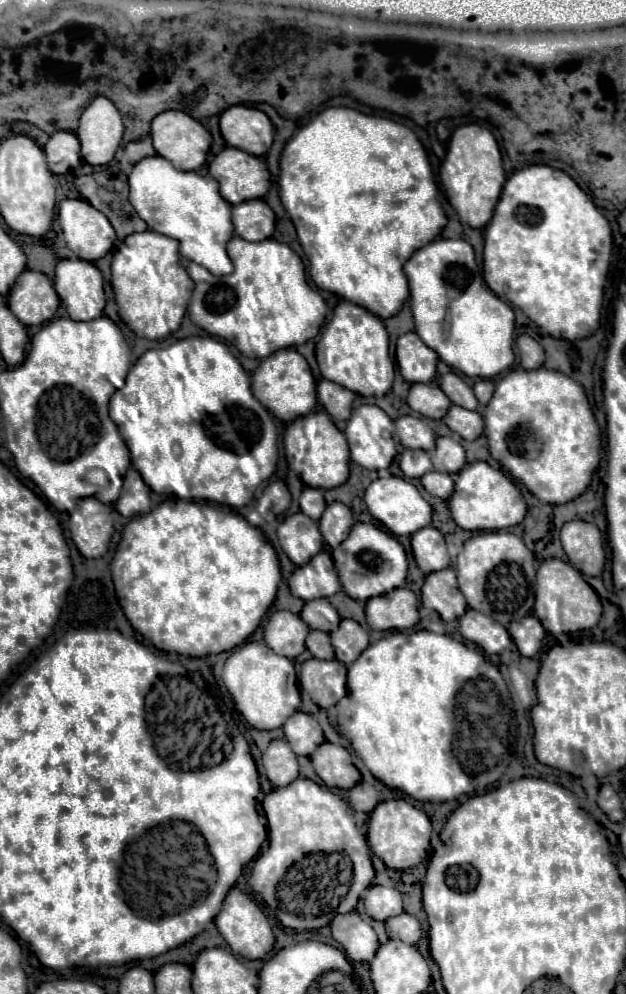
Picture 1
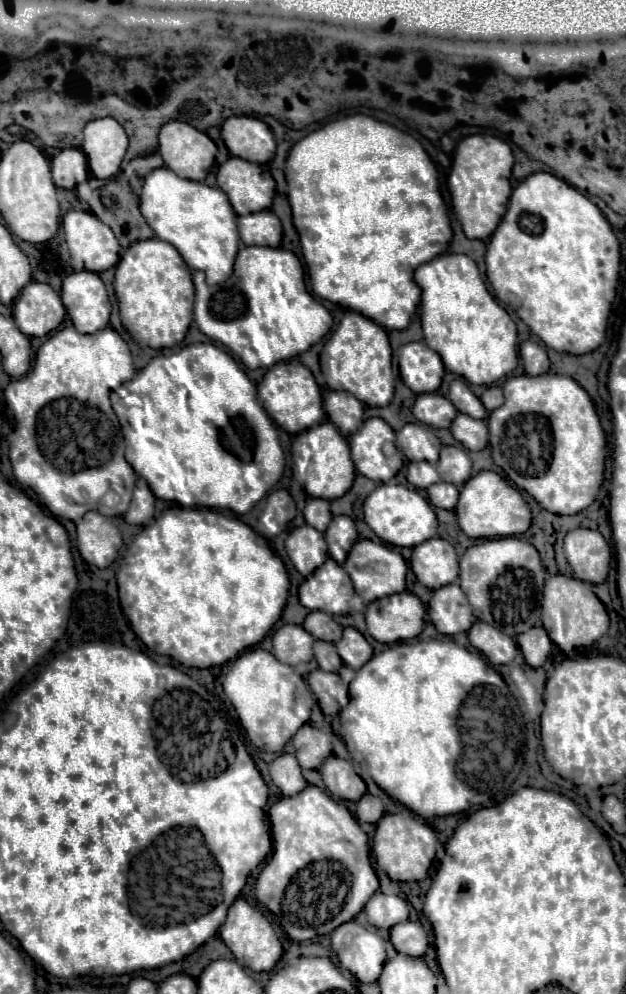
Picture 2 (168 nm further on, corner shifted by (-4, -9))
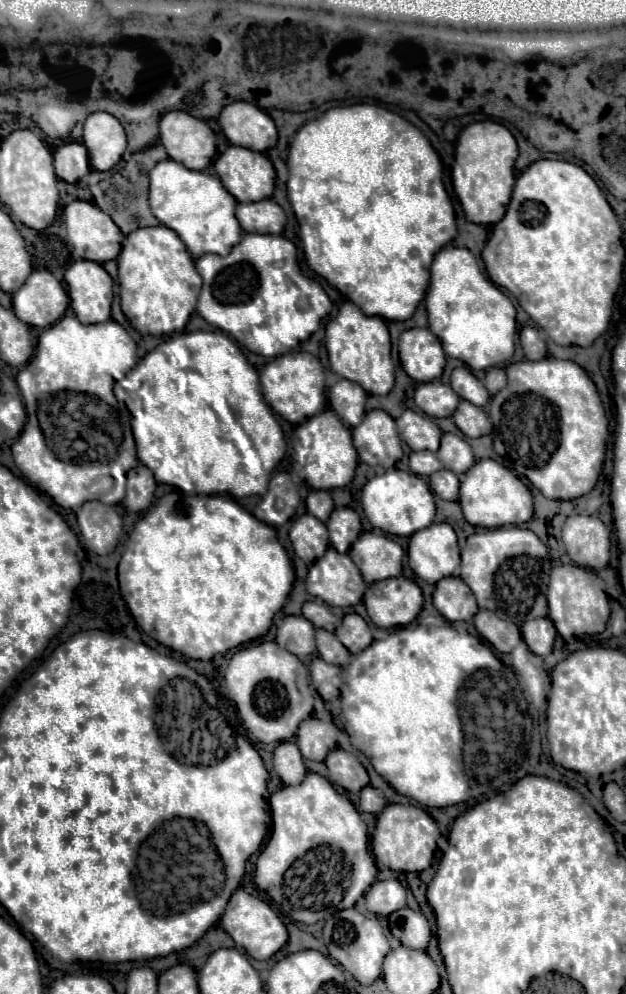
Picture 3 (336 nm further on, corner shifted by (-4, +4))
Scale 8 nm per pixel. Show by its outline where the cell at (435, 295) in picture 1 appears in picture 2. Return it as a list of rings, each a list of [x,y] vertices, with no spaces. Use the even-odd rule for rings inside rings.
[[[443,254],[435,260],[421,264],[415,270],[415,282],[421,286],[421,326],[425,334],[425,342],[429,348],[433,348],[445,368],[449,372],[455,372],[463,376],[471,384],[493,384],[499,378],[507,376],[517,368],[517,328],[511,316],[501,308],[495,298],[489,294],[477,264],[465,256],[465,254]]]

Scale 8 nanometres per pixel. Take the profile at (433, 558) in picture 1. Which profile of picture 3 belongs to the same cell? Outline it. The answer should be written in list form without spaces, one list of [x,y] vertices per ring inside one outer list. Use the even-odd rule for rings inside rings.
[[[445,523],[417,531],[409,541],[409,563],[416,577],[437,583],[459,569],[459,545],[455,531]]]

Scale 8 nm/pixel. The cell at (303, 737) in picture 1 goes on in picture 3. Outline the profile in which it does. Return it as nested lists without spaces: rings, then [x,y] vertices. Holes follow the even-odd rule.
[[[309,717],[299,725],[297,745],[305,759],[323,761],[337,747],[337,729],[317,717]]]

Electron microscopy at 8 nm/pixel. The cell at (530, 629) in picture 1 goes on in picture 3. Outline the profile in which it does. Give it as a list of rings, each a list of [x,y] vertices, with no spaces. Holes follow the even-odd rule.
[[[541,617],[541,619],[527,621],[521,627],[521,635],[523,635],[527,647],[535,655],[549,655],[553,649],[553,641],[555,641],[557,631],[555,631],[555,625],[547,617]]]

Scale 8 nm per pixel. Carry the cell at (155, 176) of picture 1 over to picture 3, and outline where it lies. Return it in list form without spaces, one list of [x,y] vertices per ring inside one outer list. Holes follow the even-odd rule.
[[[165,159],[151,169],[149,179],[149,205],[153,215],[161,221],[161,225],[173,229],[181,237],[195,259],[207,253],[225,255],[233,245],[237,245],[241,239],[241,225],[235,217],[237,201],[225,193],[218,176],[187,169],[179,161]]]

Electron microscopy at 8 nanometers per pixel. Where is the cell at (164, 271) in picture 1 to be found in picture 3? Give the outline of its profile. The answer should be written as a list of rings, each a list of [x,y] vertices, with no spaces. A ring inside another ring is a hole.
[[[165,225],[143,227],[123,239],[121,255],[117,257],[121,287],[121,309],[139,333],[171,335],[185,331],[185,325],[195,309],[201,291],[201,275],[183,241]]]

